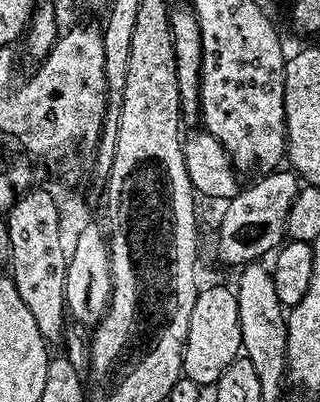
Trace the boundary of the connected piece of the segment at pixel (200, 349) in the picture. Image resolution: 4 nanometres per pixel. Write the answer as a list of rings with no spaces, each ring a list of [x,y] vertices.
[[[203,286],[196,297],[196,305],[192,305],[192,321],[188,321],[188,337],[186,348],[182,354],[183,376],[200,385],[213,385],[218,382],[220,373],[232,365],[232,361],[239,358],[242,351],[242,338],[240,337],[240,313],[238,312],[238,297],[233,290],[226,287]]]

